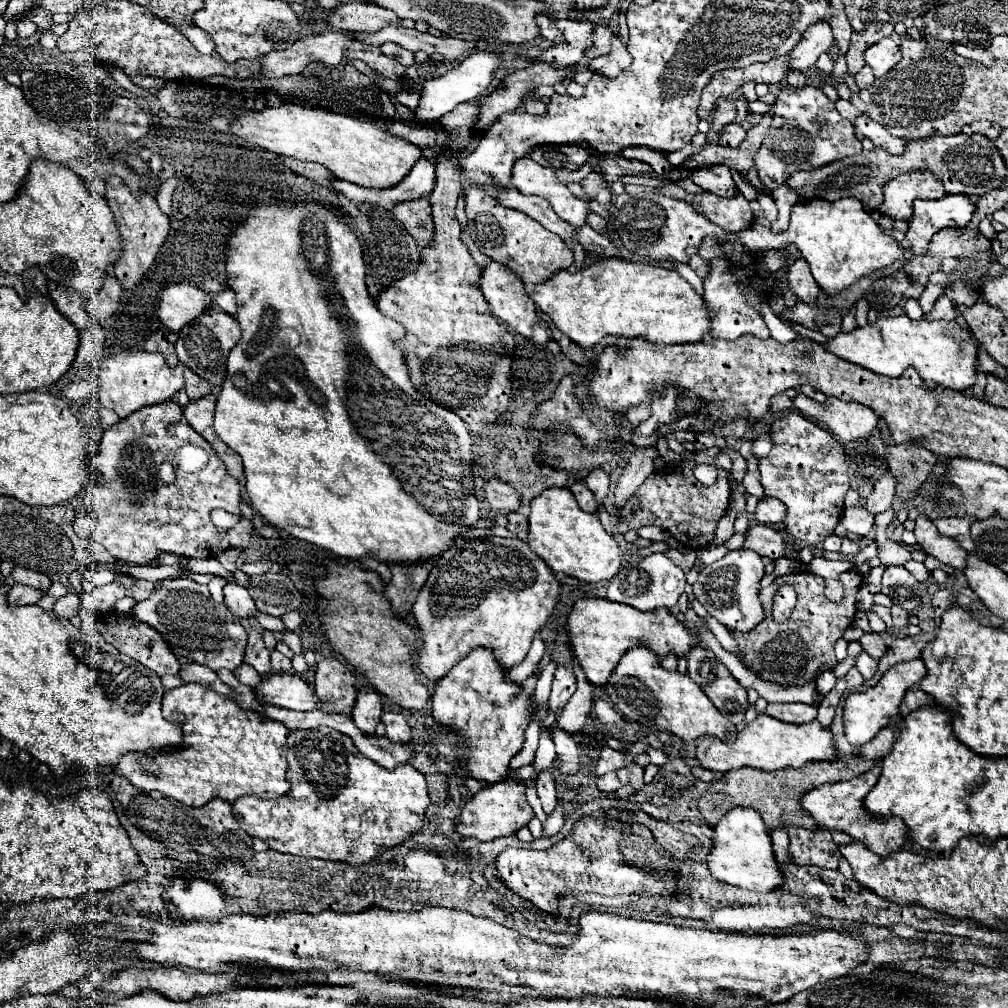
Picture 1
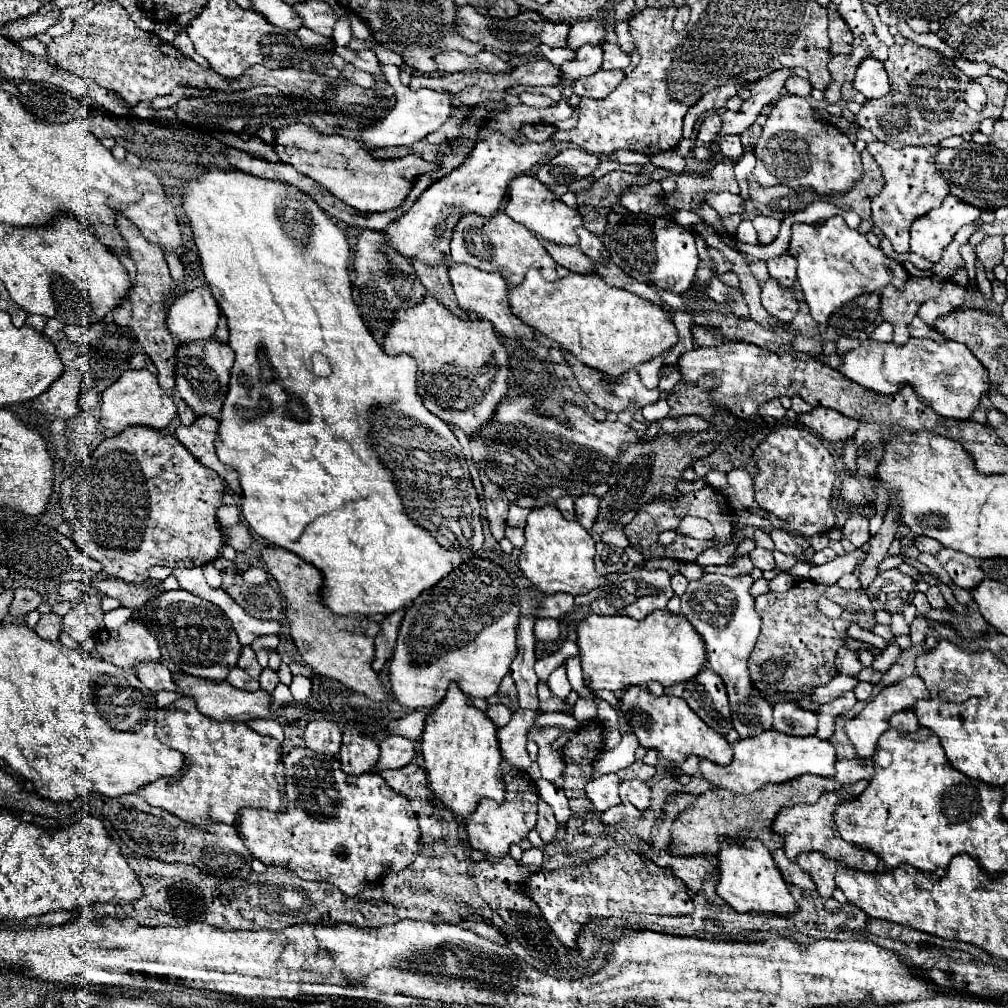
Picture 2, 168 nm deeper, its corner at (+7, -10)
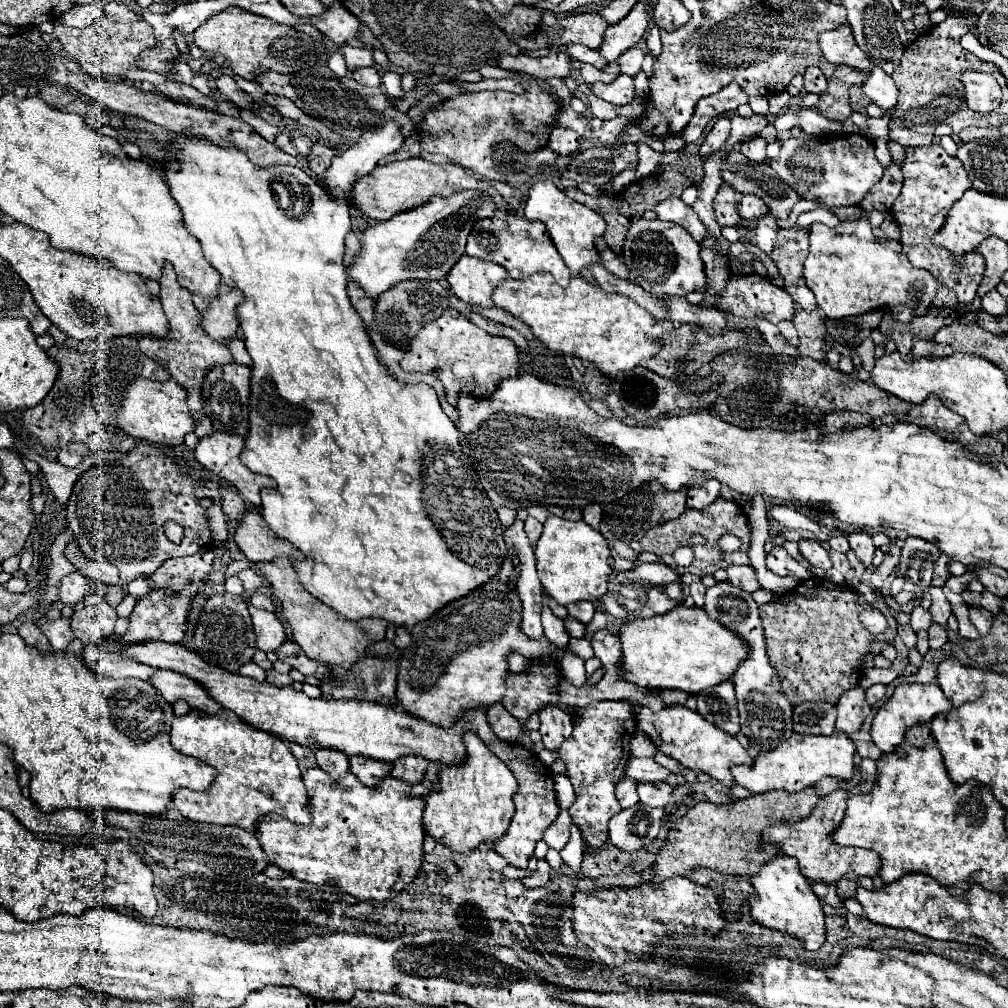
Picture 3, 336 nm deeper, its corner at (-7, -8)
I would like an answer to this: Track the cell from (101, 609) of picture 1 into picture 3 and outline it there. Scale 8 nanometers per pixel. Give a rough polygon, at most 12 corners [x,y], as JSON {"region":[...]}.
{"region":[[105,600],[77,610],[71,628],[83,644],[111,638],[117,612]]}

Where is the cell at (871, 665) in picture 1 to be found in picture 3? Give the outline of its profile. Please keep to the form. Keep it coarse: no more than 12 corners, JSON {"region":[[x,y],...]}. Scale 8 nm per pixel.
{"region":[[883,684],[871,686],[865,692],[867,704],[875,704],[885,696]]}

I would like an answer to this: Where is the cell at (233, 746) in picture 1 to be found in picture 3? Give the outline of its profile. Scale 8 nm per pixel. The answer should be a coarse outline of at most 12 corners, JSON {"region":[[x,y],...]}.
{"region":[[191,710],[175,750],[217,770],[181,788],[187,820],[255,832],[277,812],[311,824],[301,770],[281,738]]}

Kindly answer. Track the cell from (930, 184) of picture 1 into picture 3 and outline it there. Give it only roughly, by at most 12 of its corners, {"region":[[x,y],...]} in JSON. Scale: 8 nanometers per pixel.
{"region":[[943,146],[905,148],[891,206],[905,256],[957,292],[977,296],[979,252],[951,254],[931,236],[971,188]]}

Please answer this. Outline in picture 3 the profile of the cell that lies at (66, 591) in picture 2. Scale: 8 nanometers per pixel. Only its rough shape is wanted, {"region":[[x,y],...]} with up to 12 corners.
{"region":[[73,572],[59,582],[59,602],[73,606],[89,592],[89,580]]}

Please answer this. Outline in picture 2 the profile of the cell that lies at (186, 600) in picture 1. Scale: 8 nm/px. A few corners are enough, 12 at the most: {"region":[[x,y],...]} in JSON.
{"region":[[187,590],[139,610],[181,674],[223,682],[243,646]]}

